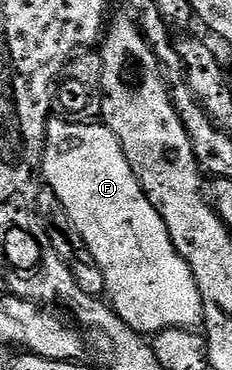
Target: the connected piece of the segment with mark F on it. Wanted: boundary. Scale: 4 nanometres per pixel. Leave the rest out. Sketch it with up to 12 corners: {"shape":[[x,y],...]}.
{"shape":[[50,117],[44,185],[135,333],[191,330],[195,276],[121,141]]}

